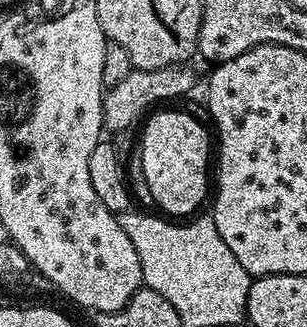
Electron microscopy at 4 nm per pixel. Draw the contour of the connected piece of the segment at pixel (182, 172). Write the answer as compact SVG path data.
M167 109L148 114L142 124L139 163L143 166L143 179L160 212L171 217L191 217L198 212L195 210L202 205L203 198L209 195L207 166L213 163L213 139L193 116L183 111L163 110Z

